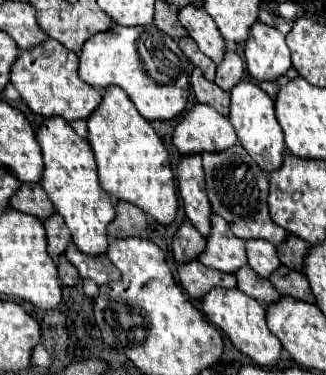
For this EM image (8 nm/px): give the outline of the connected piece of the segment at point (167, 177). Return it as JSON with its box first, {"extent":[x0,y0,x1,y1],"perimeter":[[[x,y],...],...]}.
{"extent":[86,85,178,223],"perimeter":[[[108,85],[104,89],[102,103],[94,109],[86,123],[88,143],[96,155],[100,187],[108,195],[140,207],[158,223],[172,223],[178,209],[178,195],[168,151],[152,125],[134,109],[130,97],[126,97],[126,93],[122,93],[122,89],[116,85]]]}

